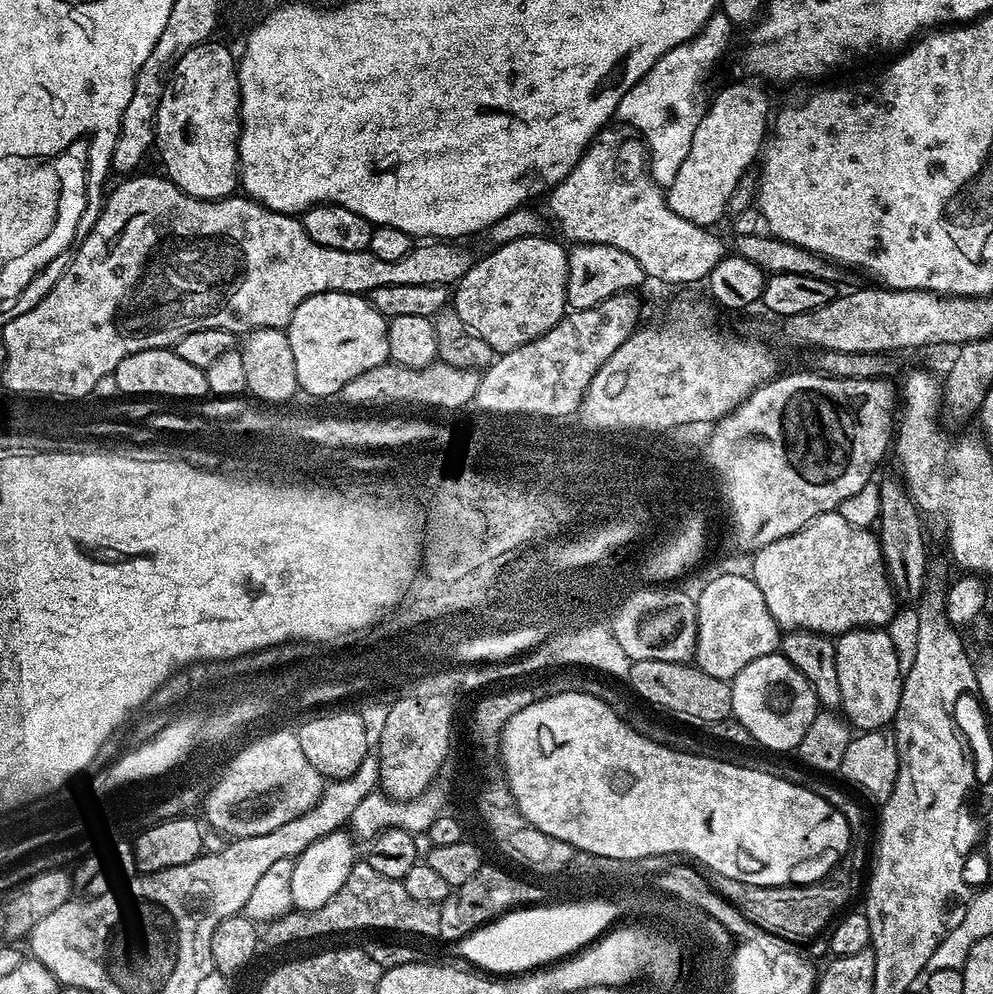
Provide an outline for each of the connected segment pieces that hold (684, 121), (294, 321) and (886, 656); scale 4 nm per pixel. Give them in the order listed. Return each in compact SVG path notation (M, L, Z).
M717 10L698 35L662 54L652 69L622 94L622 102L618 102L615 119L621 125L640 131L650 153L651 178L665 190L674 182L682 162L686 162L686 154L690 154L690 142L694 142L694 130L698 130L702 115L700 99L704 96L704 83L712 67L727 54L732 32L734 25L730 18Z
M323 292L306 298L306 302L294 310L294 318L290 318L286 331L290 338L290 350L294 353L296 383L301 393L309 392L312 396L343 393L350 378L358 378L358 374L389 363L388 320L373 306L371 299L354 292Z
M852 628L835 637L835 641L843 715L853 729L862 732L888 728L895 721L902 702L905 674L891 634L884 628Z

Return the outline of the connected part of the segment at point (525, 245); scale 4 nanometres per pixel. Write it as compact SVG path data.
M551 235L543 236L523 236L514 242L506 242L505 244L493 247L489 256L477 259L471 266L470 270L466 270L466 274L454 286L454 295L451 297L451 307L455 308L458 318L462 318L462 322L466 322L468 329L478 338L482 338L482 342L486 342L486 346L490 346L493 353L503 354L514 350L518 346L522 346L527 340L533 340L535 336L541 336L546 330L550 330L559 322L566 314L568 308L568 248L565 247L559 239L551 240Z

